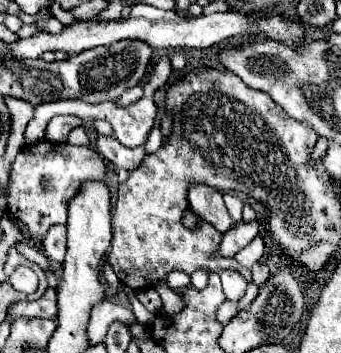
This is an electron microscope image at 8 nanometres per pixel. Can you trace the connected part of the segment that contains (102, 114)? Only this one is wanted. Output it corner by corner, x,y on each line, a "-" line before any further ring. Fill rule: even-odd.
143,96
135,104
129,104
127,108
119,108
113,102
81,104
81,112
83,116
89,116
89,118
107,120
115,130
115,138
127,148
137,148
145,144
153,128
153,122
157,118
155,102
149,96

